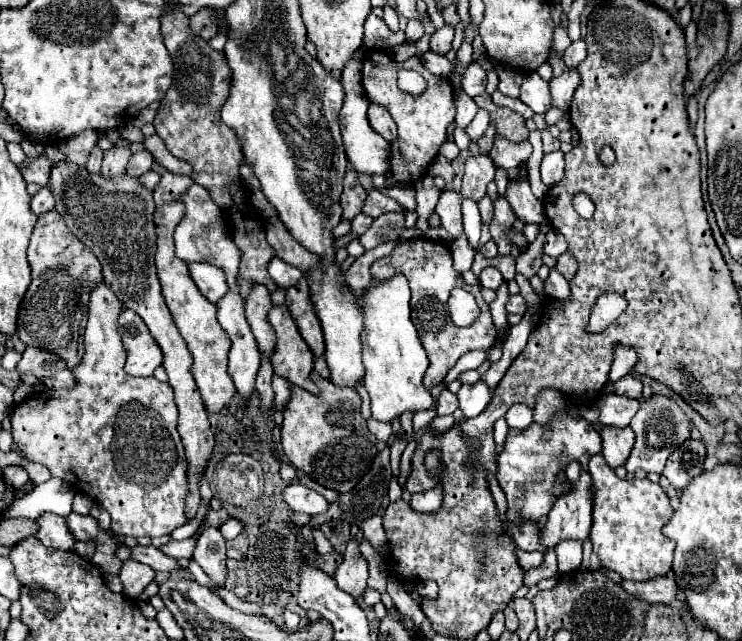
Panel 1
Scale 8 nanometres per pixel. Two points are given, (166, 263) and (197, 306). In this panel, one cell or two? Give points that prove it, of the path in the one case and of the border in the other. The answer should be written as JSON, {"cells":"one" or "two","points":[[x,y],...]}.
{"cells":"one","points":[[191,292]]}

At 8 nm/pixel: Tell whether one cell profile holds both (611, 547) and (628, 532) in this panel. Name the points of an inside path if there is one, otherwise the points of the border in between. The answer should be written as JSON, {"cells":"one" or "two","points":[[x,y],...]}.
{"cells":"one","points":[[610,549],[615,554]]}

